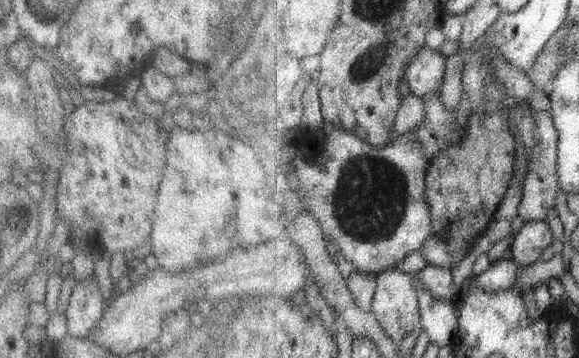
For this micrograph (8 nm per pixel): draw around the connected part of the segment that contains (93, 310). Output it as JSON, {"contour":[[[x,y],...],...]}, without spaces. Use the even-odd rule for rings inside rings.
{"contour":[[[93,276],[89,277],[84,284],[76,283],[64,310],[64,317],[67,320],[66,335],[85,339],[100,319],[102,310],[101,293]]]}

